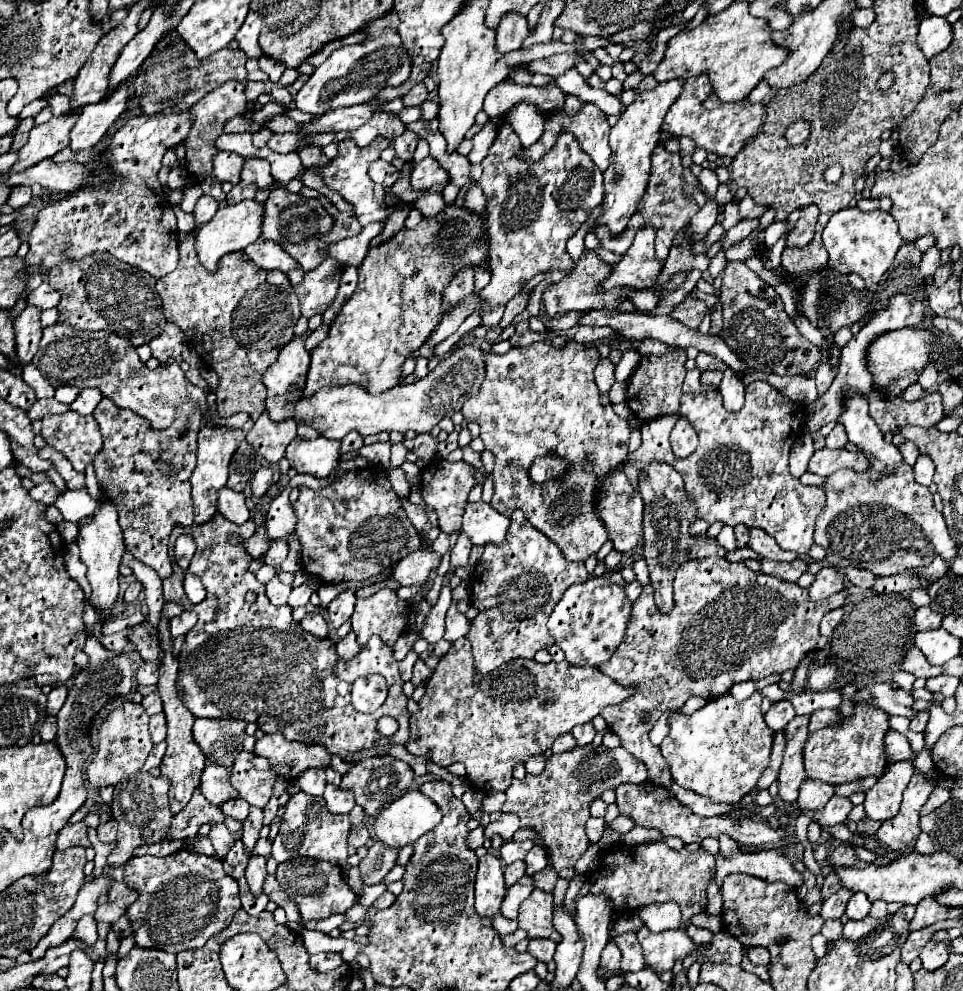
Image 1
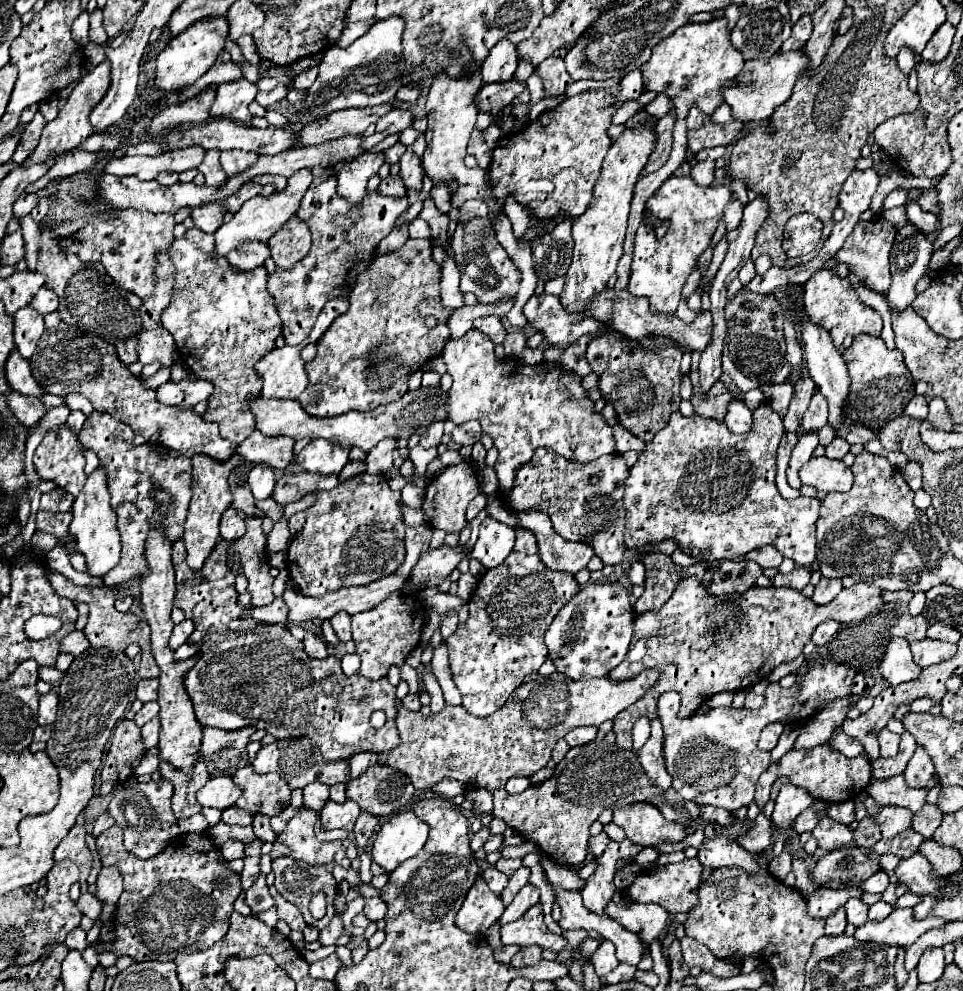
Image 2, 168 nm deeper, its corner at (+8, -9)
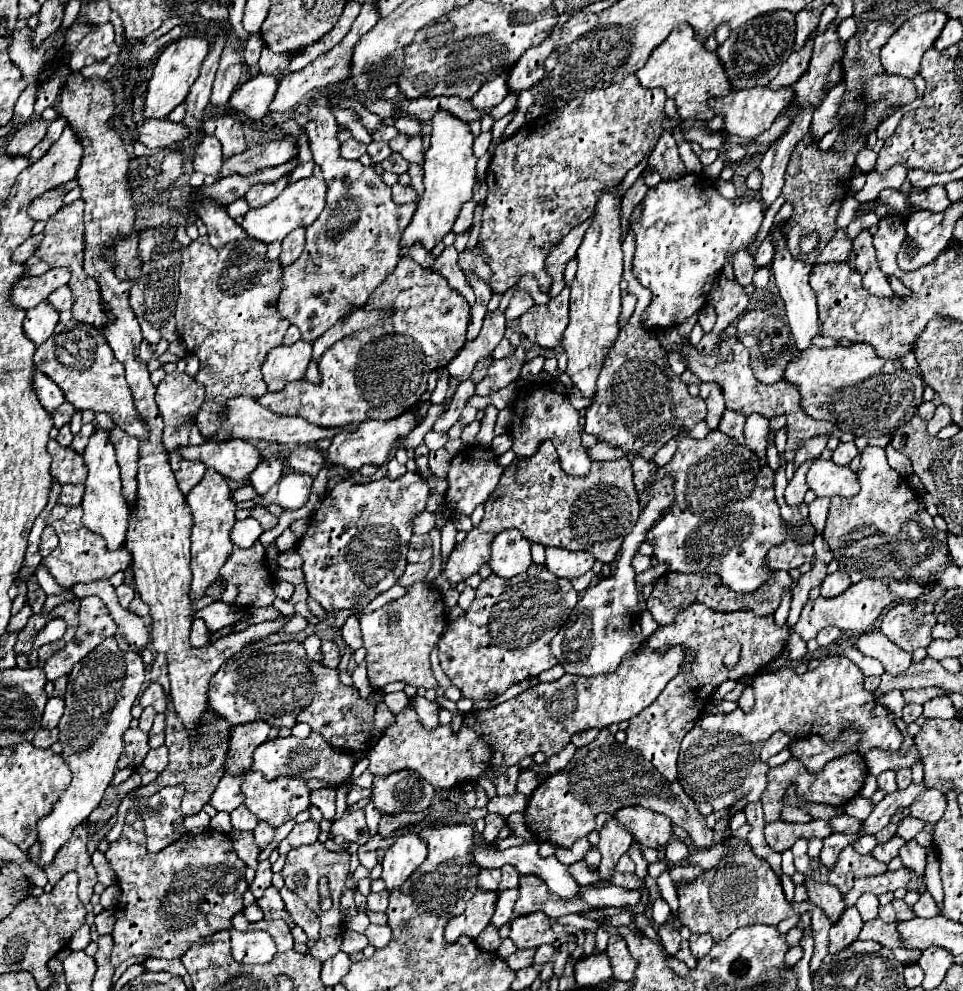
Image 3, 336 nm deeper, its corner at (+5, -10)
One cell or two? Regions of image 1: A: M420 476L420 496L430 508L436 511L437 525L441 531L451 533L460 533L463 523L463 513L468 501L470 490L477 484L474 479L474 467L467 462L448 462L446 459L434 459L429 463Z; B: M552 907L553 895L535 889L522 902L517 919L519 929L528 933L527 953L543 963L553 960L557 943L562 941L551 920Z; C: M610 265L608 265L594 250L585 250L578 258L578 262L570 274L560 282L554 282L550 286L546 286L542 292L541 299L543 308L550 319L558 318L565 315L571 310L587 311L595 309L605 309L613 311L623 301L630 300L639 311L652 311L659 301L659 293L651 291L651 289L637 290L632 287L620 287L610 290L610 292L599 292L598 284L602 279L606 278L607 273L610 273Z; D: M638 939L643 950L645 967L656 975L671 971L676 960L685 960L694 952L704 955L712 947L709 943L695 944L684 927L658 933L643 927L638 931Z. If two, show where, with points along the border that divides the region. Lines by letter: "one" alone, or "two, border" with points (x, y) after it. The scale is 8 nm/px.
A: one
B: two, border (529, 939), (532, 937), (548, 937), (556, 943)
C: one
D: one

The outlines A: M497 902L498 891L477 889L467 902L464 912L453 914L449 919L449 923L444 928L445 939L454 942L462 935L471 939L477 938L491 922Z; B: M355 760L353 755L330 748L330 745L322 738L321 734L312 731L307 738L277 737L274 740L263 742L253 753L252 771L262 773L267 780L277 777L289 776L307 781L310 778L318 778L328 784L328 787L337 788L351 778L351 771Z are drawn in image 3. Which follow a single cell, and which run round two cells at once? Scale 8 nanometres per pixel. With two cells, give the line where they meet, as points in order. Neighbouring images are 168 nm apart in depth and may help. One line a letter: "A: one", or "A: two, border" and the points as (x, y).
A: one
B: one

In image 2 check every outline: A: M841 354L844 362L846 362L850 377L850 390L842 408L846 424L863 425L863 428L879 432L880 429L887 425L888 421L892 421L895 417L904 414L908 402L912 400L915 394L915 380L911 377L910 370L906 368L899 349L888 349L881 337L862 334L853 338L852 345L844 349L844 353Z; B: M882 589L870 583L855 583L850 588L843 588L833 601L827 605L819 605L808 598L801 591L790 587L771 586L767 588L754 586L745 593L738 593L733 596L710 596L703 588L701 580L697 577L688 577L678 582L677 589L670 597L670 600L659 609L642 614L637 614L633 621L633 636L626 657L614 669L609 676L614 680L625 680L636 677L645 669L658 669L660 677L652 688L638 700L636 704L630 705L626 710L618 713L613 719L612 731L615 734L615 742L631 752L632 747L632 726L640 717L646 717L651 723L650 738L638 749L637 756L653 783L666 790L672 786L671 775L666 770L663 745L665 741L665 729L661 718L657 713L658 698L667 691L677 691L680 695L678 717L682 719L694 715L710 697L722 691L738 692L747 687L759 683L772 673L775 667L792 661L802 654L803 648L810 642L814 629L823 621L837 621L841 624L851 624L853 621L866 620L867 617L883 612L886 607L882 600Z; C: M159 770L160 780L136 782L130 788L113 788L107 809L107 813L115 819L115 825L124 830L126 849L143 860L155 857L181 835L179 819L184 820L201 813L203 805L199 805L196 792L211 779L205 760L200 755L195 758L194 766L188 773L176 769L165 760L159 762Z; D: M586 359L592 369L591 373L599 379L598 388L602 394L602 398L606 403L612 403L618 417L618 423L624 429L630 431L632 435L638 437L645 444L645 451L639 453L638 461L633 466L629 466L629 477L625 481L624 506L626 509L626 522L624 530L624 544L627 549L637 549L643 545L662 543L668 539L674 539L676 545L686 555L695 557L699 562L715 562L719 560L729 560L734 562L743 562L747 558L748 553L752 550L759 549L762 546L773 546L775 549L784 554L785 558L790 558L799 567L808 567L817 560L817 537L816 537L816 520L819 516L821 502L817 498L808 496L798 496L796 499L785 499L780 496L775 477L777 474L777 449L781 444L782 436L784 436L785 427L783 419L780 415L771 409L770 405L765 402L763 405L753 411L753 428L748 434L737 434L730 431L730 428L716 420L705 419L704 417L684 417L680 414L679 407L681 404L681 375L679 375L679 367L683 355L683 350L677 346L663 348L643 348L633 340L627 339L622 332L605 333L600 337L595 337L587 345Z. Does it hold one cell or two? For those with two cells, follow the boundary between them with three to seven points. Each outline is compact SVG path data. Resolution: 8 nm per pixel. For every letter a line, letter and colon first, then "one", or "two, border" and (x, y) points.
A: one
B: one
C: two, border (161, 778), (166, 778), (173, 785), (170, 806), (173, 813), (179, 818)
D: two, border (678, 412), (675, 411), (669, 417), (667, 423), (645, 444)

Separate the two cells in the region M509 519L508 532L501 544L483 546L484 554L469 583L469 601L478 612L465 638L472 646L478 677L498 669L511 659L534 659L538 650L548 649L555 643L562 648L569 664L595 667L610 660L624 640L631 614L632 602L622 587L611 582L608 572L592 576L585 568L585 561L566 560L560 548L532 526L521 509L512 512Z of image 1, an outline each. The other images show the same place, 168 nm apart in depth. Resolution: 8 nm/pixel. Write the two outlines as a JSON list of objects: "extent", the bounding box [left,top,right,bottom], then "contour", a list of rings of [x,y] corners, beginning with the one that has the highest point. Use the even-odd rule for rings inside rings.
[{"extent":[465,509,592,677],"contour":[[[521,509],[512,512],[509,519],[508,532],[501,544],[488,543],[483,546],[484,554],[476,564],[469,583],[469,601],[478,612],[465,638],[472,646],[478,677],[498,669],[511,659],[534,659],[538,650],[552,647],[555,640],[547,628],[552,609],[569,586],[586,582],[592,576],[585,568],[585,561],[566,560],[560,548],[532,526]]]},{"extent":[547,572,631,666],"contour":[[[608,572],[591,576],[586,582],[572,584],[562,593],[562,598],[550,613],[547,628],[569,664],[599,666],[610,660],[624,640],[631,604],[622,587],[611,582]]]}]

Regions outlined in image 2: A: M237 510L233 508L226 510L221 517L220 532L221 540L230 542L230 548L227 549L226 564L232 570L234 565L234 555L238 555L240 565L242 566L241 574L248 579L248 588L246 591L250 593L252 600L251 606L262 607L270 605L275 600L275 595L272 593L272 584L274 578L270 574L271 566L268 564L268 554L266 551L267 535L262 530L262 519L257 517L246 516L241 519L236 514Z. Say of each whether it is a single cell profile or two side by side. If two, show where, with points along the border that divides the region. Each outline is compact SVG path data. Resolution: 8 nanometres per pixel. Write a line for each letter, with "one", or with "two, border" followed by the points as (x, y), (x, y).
A: two, border (245, 519), (245, 532), (230, 542)

